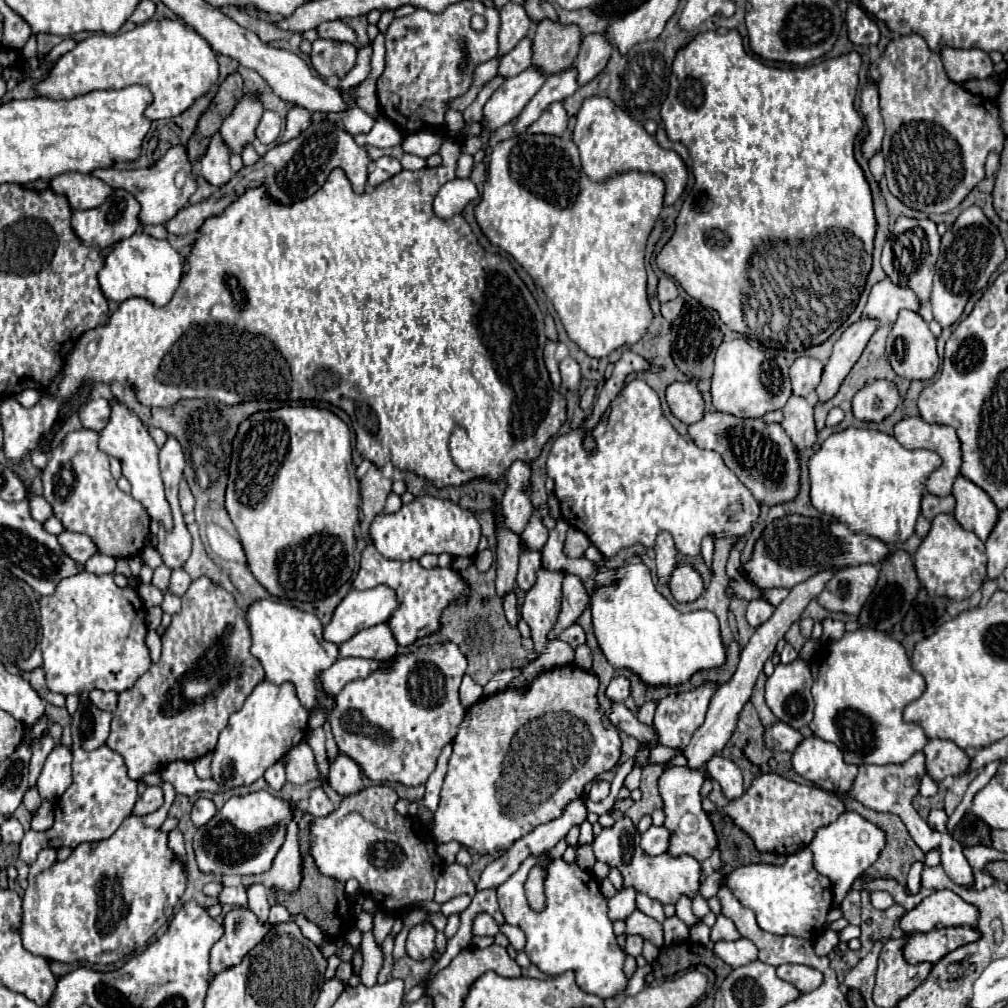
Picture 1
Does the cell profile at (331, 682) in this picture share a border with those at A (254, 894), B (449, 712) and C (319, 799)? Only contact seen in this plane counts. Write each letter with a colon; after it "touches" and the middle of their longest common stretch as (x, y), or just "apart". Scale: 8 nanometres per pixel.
A: apart
B: touches (364, 678)
C: apart

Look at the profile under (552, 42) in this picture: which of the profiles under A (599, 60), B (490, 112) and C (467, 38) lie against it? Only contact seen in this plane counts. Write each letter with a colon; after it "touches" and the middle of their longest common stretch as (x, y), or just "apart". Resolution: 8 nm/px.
A: touches (577, 52)
B: touches (539, 70)
C: apart

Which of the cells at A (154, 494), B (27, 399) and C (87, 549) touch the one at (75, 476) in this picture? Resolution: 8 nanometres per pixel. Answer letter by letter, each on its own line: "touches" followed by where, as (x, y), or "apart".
A: touches (141, 505)
B: apart
C: touches (85, 535)

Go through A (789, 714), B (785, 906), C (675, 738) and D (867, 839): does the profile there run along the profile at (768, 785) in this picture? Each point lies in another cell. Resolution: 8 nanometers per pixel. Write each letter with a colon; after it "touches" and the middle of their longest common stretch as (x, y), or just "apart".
A: apart
B: touches (797, 851)
C: apart
D: touches (825, 825)

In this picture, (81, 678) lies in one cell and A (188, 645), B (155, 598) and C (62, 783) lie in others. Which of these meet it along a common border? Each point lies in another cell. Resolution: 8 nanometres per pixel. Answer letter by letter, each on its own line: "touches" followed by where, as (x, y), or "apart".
A: touches (136, 681)
B: touches (140, 599)
C: apart

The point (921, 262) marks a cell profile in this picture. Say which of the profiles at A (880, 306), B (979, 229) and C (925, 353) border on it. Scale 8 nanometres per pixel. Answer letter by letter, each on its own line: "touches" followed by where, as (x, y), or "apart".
A: touches (907, 287)
B: touches (931, 291)
C: touches (922, 318)

